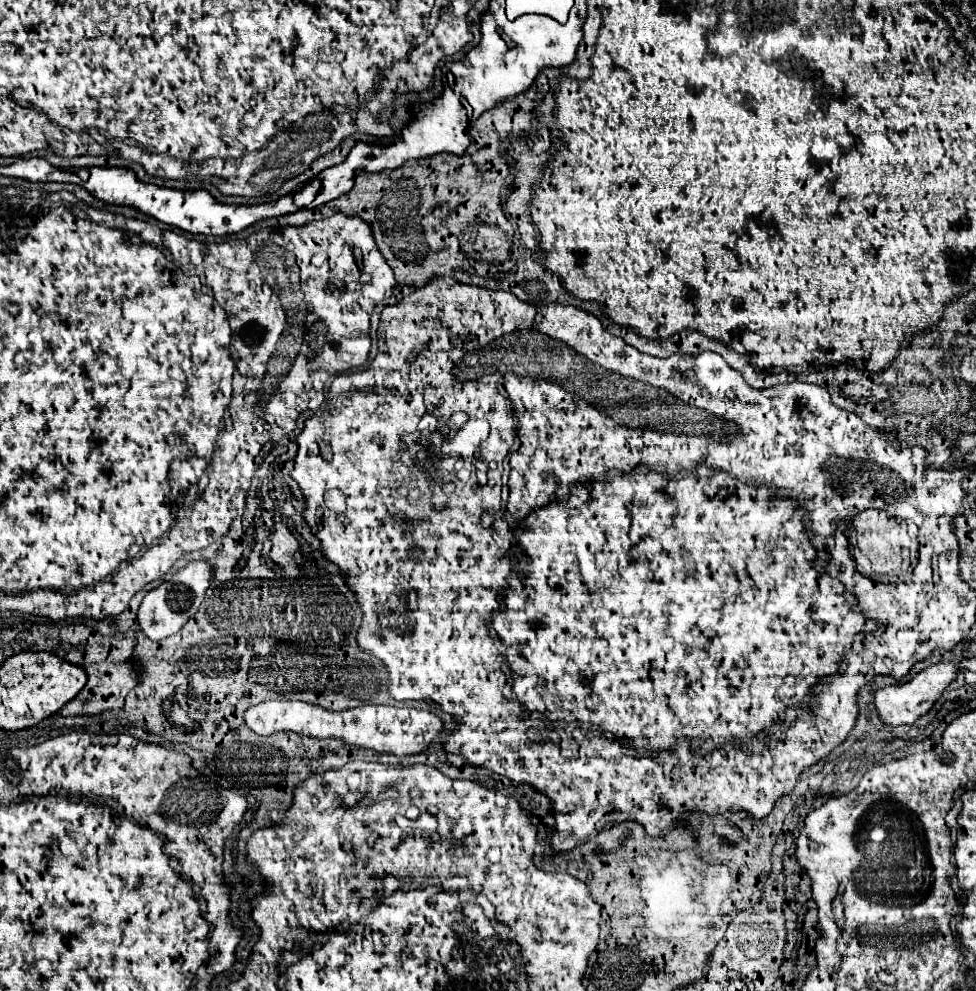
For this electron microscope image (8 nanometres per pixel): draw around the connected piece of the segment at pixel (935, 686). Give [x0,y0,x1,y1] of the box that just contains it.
[873,664,955,726]

